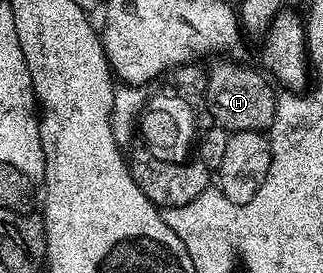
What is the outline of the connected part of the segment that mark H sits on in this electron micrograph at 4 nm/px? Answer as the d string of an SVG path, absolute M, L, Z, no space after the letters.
M217 58L205 74L207 100L213 120L230 132L268 131L274 122L277 108L277 92L255 70L243 68L227 58Z

